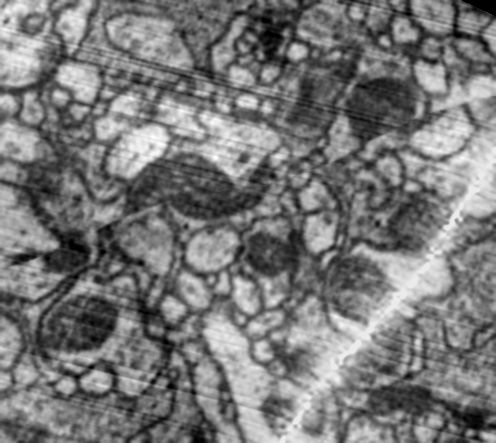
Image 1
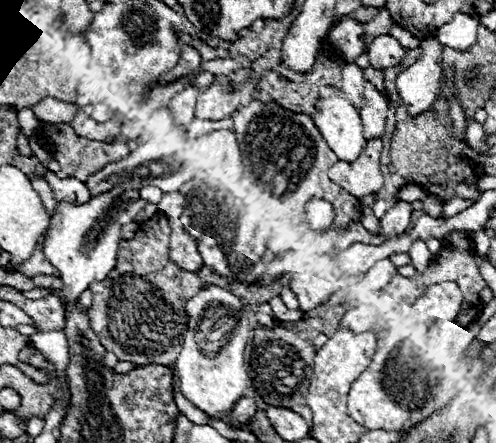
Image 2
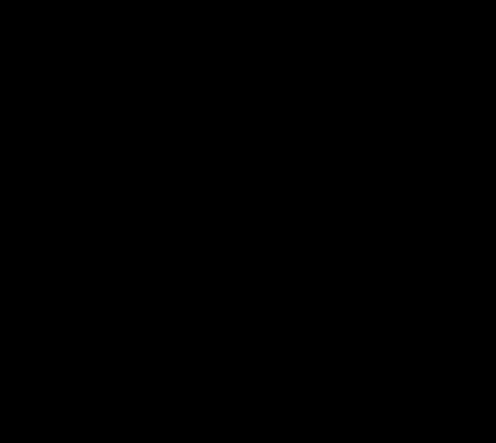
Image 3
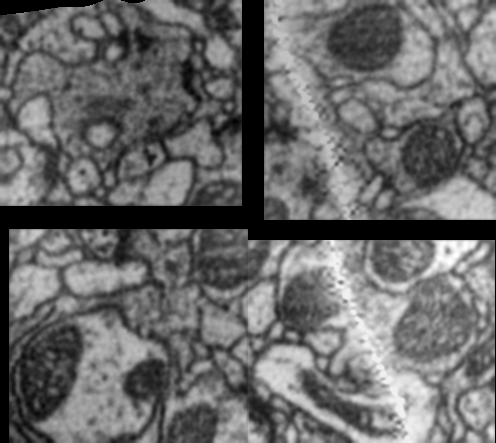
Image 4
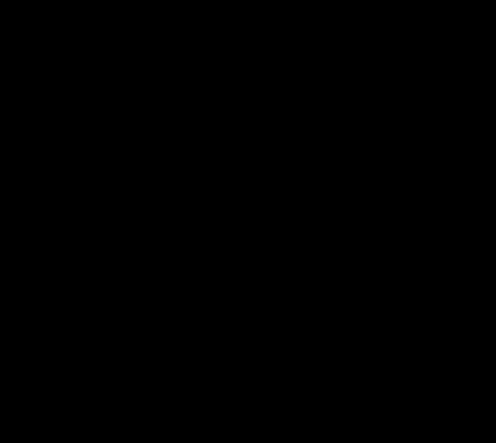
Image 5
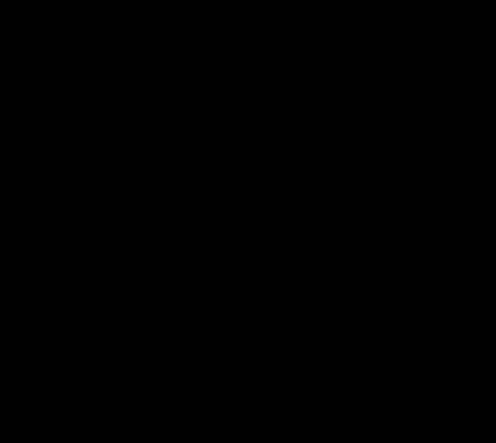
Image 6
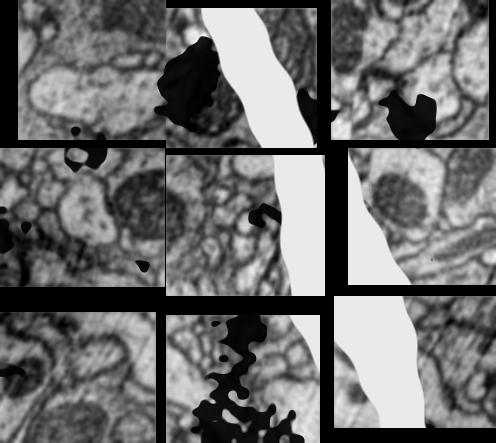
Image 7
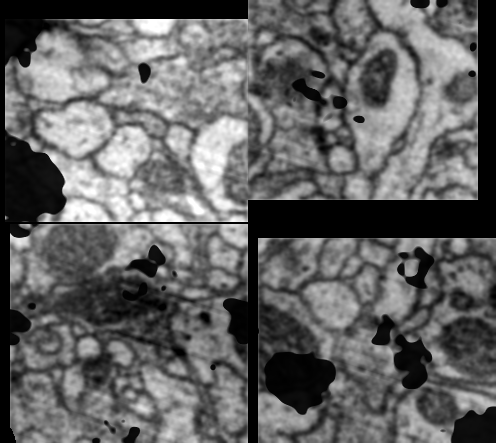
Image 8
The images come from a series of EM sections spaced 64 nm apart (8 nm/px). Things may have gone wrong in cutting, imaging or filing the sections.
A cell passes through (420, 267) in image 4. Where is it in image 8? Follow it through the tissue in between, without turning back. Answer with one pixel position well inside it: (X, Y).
(240, 166)

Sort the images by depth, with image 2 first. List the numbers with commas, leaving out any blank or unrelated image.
2, 4, 1, 8, 7

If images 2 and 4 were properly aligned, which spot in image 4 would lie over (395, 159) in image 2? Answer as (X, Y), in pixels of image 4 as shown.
(174, 114)

